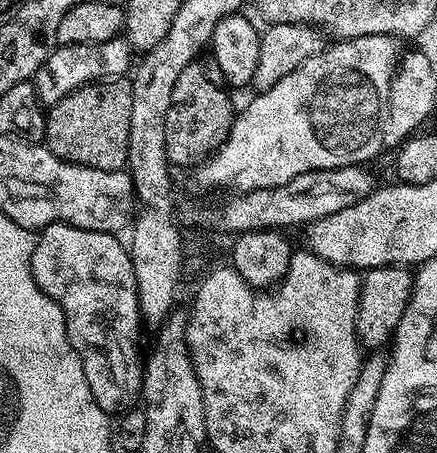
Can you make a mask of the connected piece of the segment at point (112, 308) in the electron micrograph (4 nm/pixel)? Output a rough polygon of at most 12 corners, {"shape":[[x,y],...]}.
{"shape":[[53,223],[36,285],[64,313],[96,405],[139,402],[144,320],[127,244]]}

